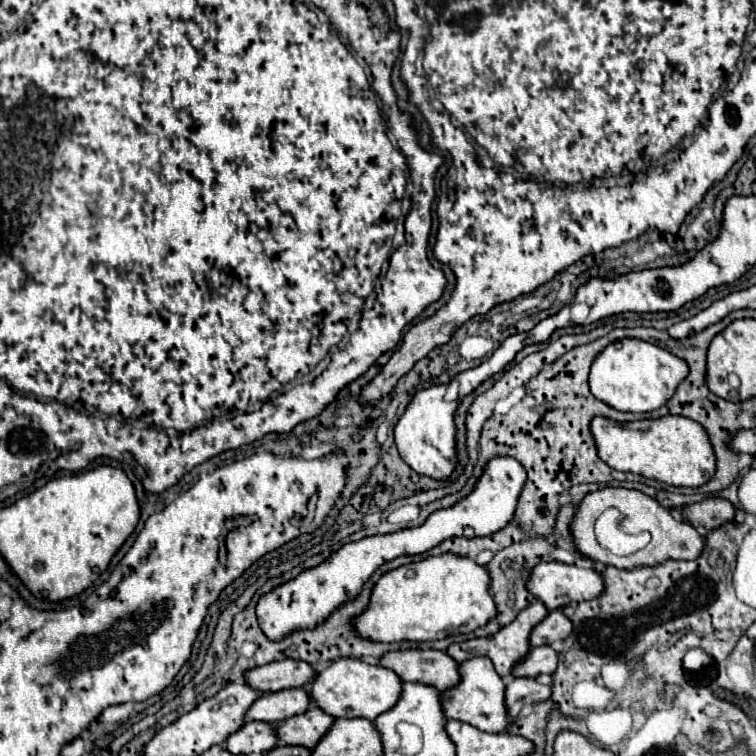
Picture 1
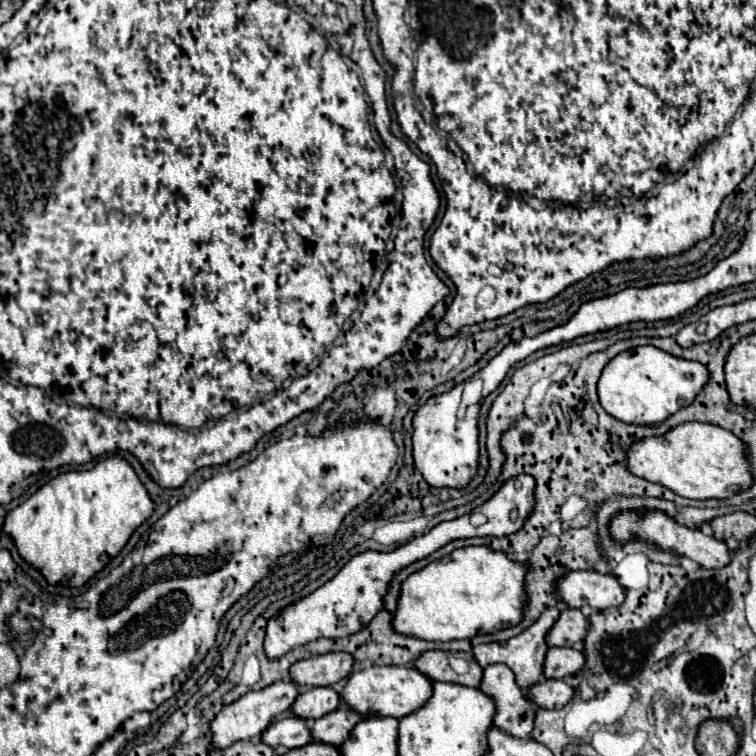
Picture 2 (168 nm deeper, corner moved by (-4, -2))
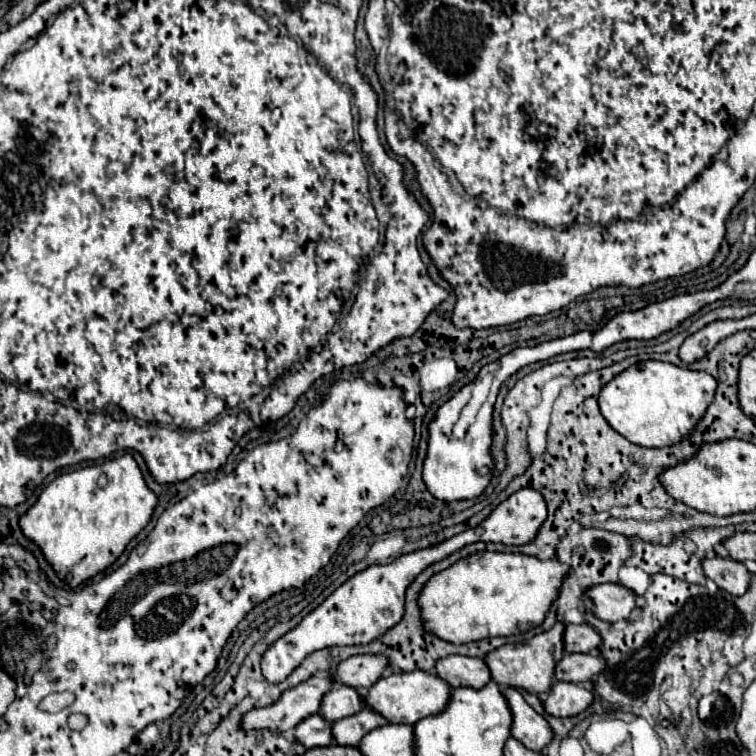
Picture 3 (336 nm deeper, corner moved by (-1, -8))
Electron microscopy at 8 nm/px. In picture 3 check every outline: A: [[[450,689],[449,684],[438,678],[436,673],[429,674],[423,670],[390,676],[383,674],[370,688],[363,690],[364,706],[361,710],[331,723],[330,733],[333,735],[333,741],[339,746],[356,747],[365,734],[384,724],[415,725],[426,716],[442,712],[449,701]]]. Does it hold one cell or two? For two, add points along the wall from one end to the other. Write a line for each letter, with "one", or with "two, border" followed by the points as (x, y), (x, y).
A: two, border (364, 706), (379, 713), (388, 722)

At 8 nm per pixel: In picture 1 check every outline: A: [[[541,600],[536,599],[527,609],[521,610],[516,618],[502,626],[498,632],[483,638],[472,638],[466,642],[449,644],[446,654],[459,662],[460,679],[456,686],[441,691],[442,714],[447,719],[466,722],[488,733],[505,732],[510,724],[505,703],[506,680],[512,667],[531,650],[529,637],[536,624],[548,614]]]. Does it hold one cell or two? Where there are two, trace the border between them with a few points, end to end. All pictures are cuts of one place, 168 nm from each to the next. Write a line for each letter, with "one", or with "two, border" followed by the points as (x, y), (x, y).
A: two, border (459, 663), (470, 657), (484, 655), (491, 662), (495, 671), (505, 678)

